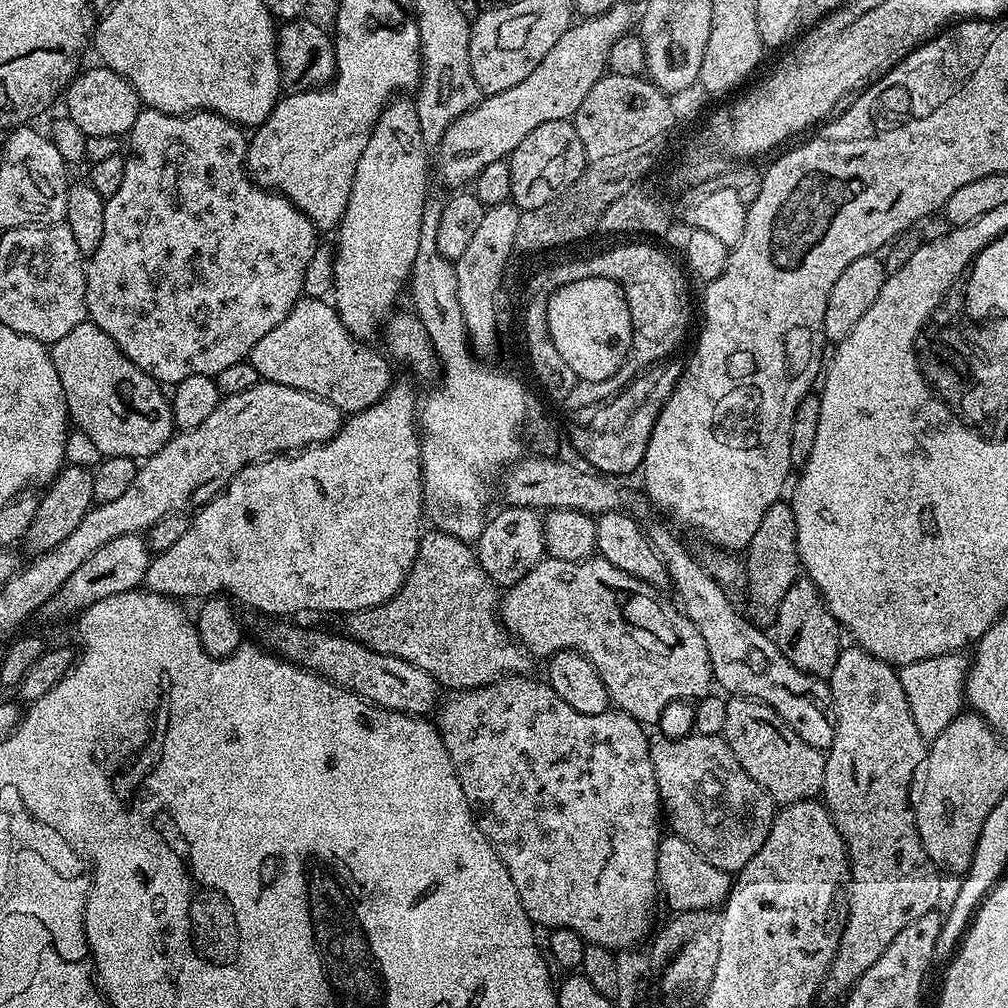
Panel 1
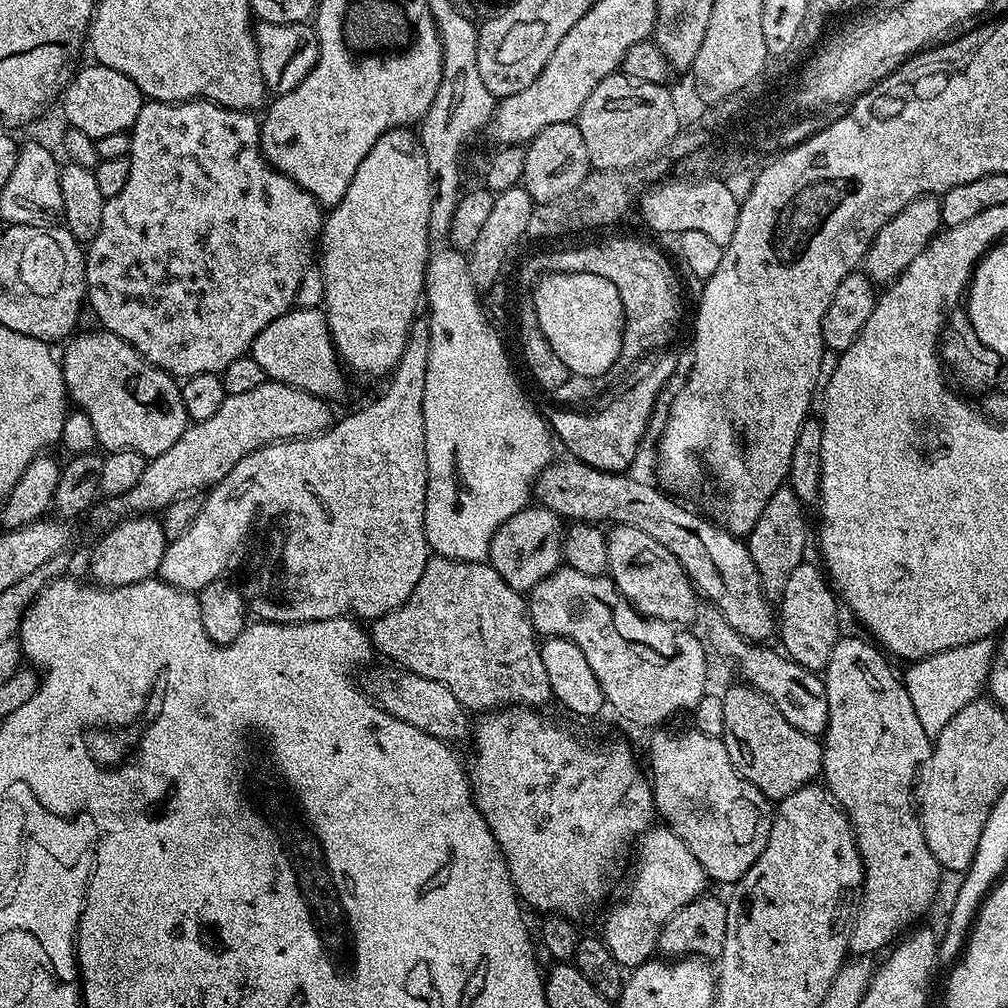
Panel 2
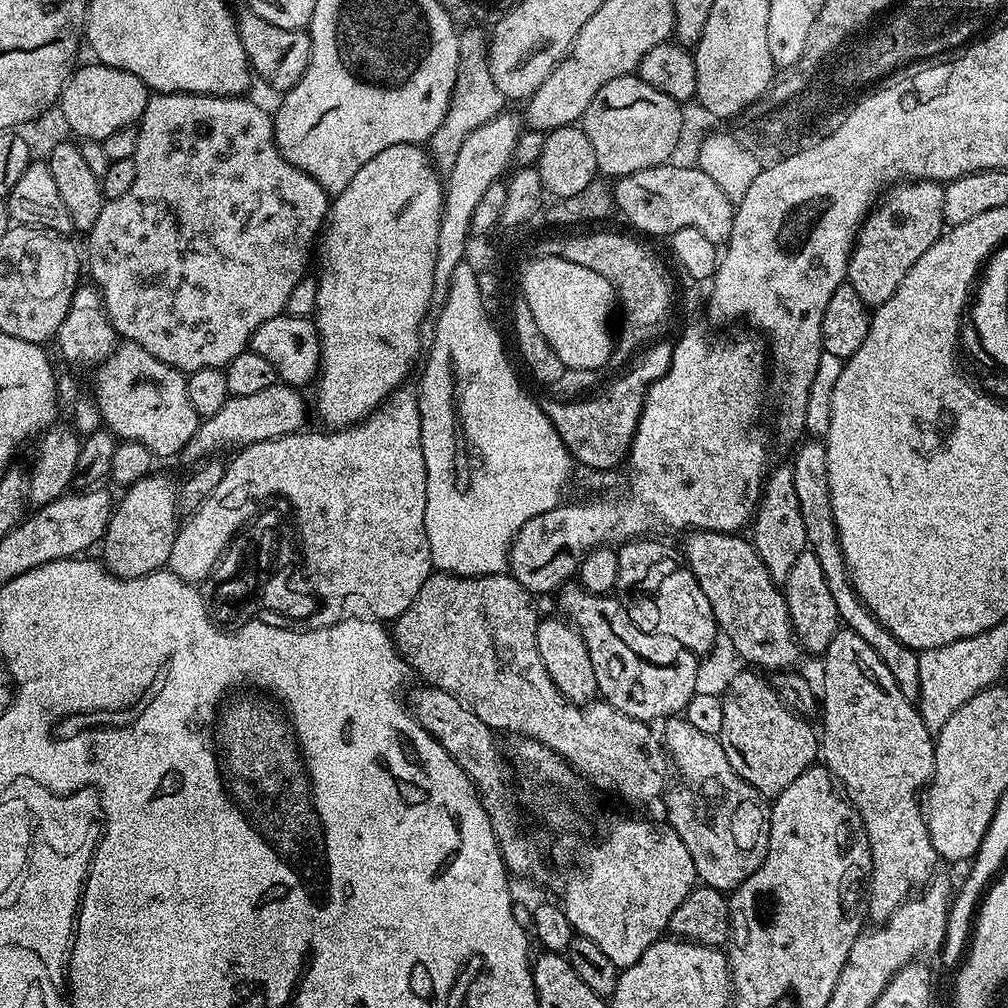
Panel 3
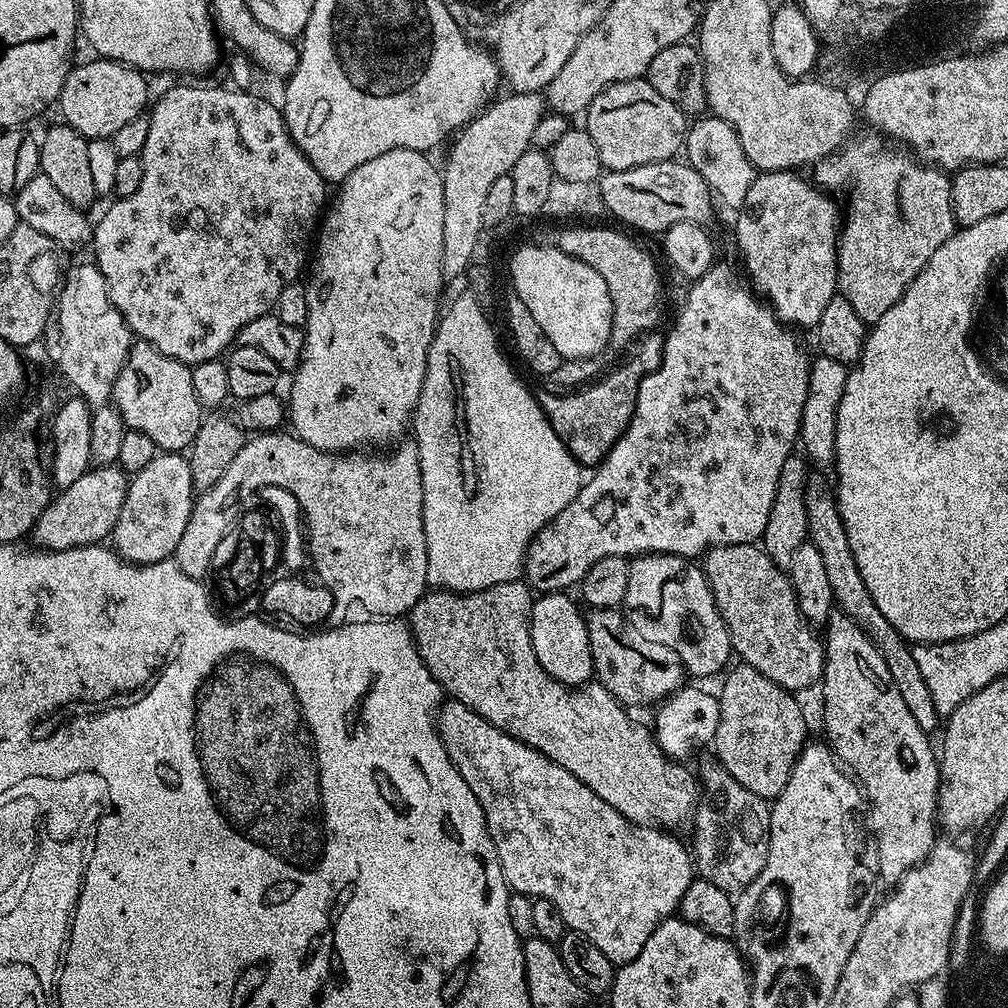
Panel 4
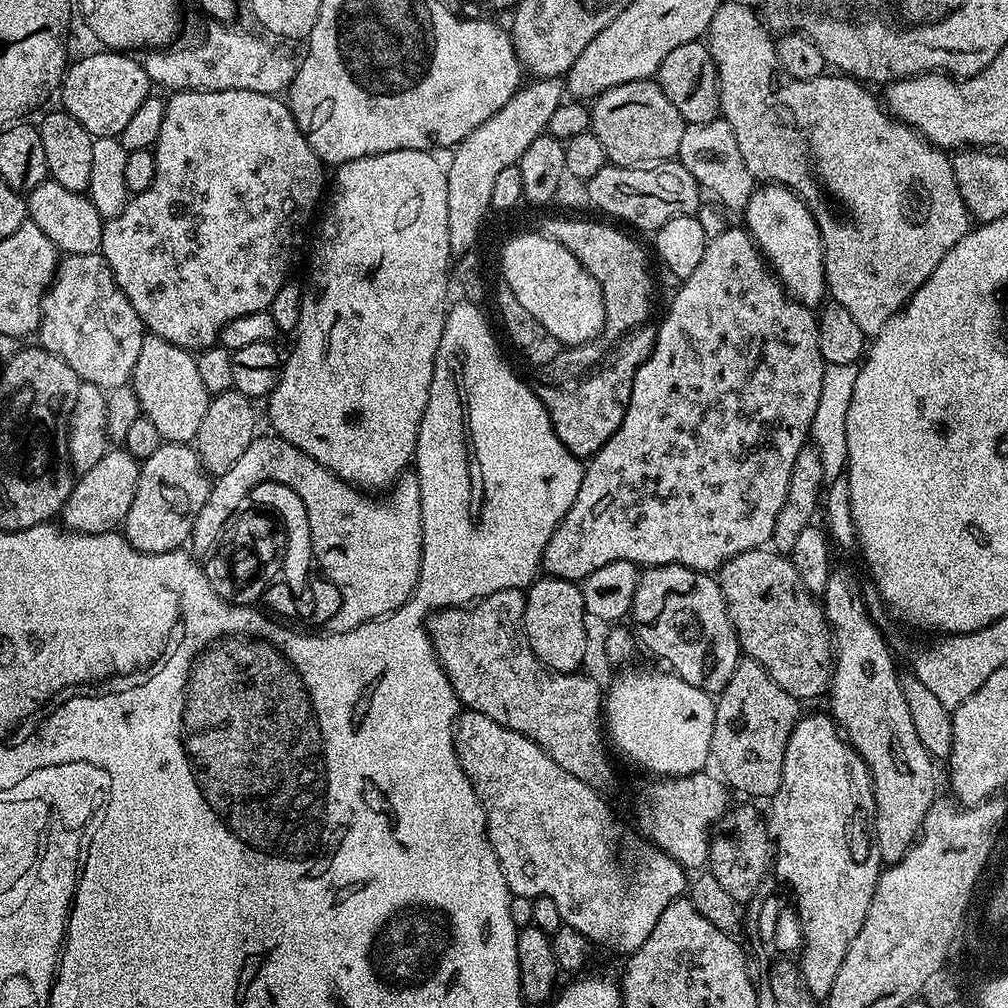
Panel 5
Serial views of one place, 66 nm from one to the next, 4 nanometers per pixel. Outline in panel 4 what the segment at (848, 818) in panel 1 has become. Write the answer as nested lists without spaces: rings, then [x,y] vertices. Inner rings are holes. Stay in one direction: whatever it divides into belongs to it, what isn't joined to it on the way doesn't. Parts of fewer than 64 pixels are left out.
[[[833,611],[826,625],[828,636],[824,640],[824,732],[833,756],[858,781],[866,801],[866,816],[878,850],[881,881],[901,880],[911,868],[917,868],[938,842],[936,795],[940,789],[938,752],[930,741],[929,733],[914,722],[914,714],[906,707],[882,654],[870,642],[867,634],[846,613]]]

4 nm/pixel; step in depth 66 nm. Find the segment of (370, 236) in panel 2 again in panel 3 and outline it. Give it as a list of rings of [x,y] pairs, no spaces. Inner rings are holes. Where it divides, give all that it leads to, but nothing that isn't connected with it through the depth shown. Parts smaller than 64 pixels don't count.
[[[414,144],[390,146],[382,150],[382,154],[374,154],[374,158],[370,158],[370,162],[366,162],[366,166],[362,166],[362,170],[354,174],[350,186],[346,186],[346,190],[335,193],[324,227],[318,237],[320,272],[318,271],[318,306],[314,317],[316,333],[320,339],[320,371],[314,381],[316,412],[320,415],[320,420],[324,423],[321,425],[325,429],[349,428],[351,424],[366,419],[374,409],[380,407],[397,388],[407,381],[404,379],[411,374],[412,367],[416,364],[416,355],[421,355],[418,328],[430,303],[431,290],[434,289],[435,256],[438,254],[439,224],[444,210],[444,195],[445,189],[442,187],[441,177],[427,151]]]

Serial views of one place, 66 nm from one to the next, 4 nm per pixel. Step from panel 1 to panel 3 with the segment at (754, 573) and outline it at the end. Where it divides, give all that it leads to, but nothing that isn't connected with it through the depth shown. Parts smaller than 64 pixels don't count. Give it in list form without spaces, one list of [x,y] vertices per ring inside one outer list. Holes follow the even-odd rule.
[[[784,462],[775,468],[776,465],[767,473],[764,481],[760,502],[750,524],[750,539],[772,581],[783,585],[786,574],[790,574],[794,561],[798,559],[798,554],[808,548],[808,539],[806,526],[802,523],[802,509],[798,506],[798,493],[794,491],[792,465]]]

